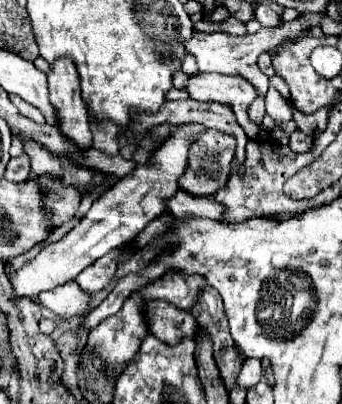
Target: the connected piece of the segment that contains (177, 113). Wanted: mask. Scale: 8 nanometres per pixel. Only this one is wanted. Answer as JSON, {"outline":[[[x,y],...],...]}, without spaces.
{"outline":[[[176,100],[176,102],[166,102],[158,114],[138,114],[134,116],[134,124],[132,124],[132,130],[134,132],[144,132],[144,130],[150,130],[154,126],[160,126],[160,124],[172,124],[172,126],[180,126],[180,124],[188,124],[188,122],[200,122],[208,128],[214,128],[222,134],[230,134],[236,138],[236,152],[235,158],[239,163],[240,175],[243,174],[242,163],[245,160],[245,146],[249,140],[244,130],[238,126],[238,120],[232,112],[230,106],[224,106],[224,104],[218,104],[218,102],[196,102],[196,100]]]}

